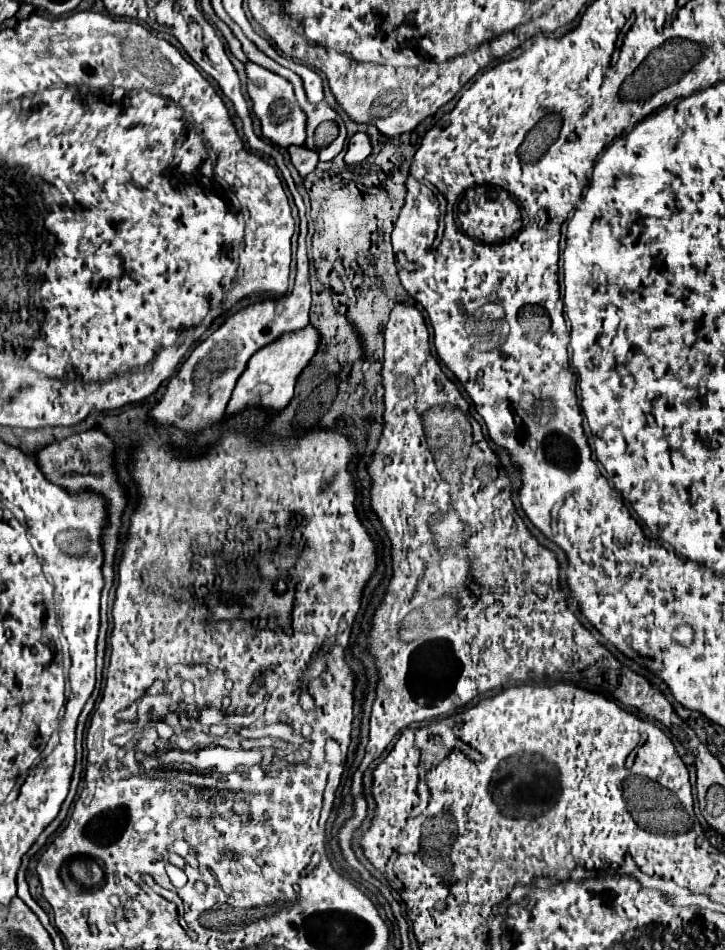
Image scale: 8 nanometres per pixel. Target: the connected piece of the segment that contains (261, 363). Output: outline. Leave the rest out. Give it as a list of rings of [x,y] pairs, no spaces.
[[[308,323],[304,329],[284,333],[270,345],[256,351],[256,355],[252,355],[252,359],[248,361],[248,367],[244,369],[244,373],[238,379],[236,391],[232,393],[226,413],[234,415],[238,411],[244,411],[246,407],[256,407],[256,405],[272,409],[272,411],[284,409],[292,399],[296,377],[308,365],[308,361],[314,357],[318,345],[320,345],[320,331],[312,323]]]

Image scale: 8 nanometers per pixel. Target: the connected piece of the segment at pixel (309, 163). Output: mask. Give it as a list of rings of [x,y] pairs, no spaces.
[[[300,145],[300,147],[290,147],[288,153],[292,157],[292,165],[298,169],[298,173],[302,177],[312,173],[318,165],[318,153],[314,149],[308,149],[308,147]]]

